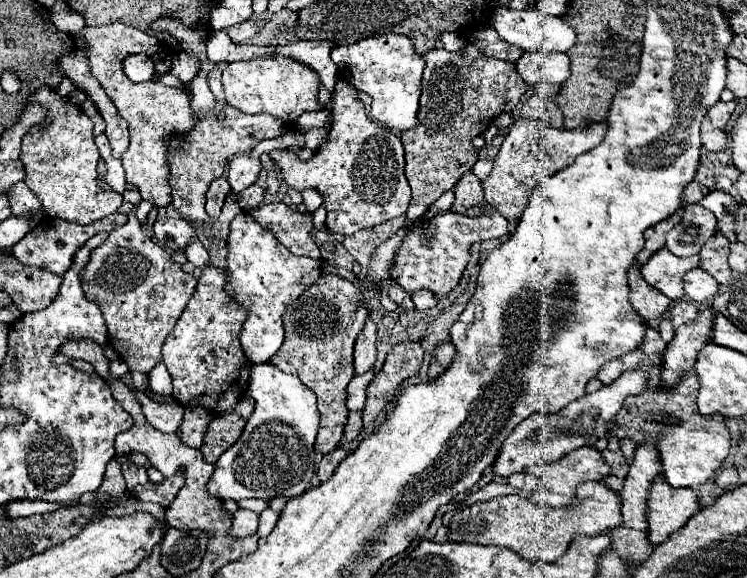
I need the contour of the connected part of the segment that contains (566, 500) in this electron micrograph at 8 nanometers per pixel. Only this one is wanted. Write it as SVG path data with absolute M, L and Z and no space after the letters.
M580 447L576 451L570 451L570 455L564 455L562 459L554 461L554 463L536 463L524 469L526 473L532 473L538 483L536 493L542 497L542 503L550 505L550 507L566 507L572 503L574 493L576 493L576 485L584 483L584 481L600 481L606 475L610 475L610 467L604 461L602 453L596 451L594 447Z

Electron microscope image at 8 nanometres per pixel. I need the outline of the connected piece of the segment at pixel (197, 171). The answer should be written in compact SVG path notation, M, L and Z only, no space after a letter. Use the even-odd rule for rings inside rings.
M224 105L220 113L206 113L196 119L196 125L188 135L170 135L170 187L172 205L192 221L208 221L204 211L204 195L210 181L220 177L226 167L226 159L232 155L252 151L262 139L274 139L286 131L286 125L272 115L246 115L238 109ZM178 163L182 163L182 175L178 175Z

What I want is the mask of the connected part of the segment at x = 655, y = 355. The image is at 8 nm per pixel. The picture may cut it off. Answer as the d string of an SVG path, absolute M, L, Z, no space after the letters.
M654 329L646 331L644 345L632 353L622 355L620 359L608 361L600 367L598 379L602 385L612 383L618 375L626 371L634 371L634 367L650 367L650 387L642 391L642 395L634 395L634 399L626 399L622 405L622 411L610 421L608 433L616 435L618 439L630 439L636 445L644 441L654 441L656 449L660 453L664 477L670 487L690 487L696 489L698 485L706 483L716 469L724 465L724 459L730 451L730 433L726 429L726 423L722 417L704 419L698 413L696 407L696 395L698 395L698 375L694 375L694 369L686 371L684 377L680 377L678 385L666 387L662 383L662 355L666 351L666 343L662 341L660 333Z

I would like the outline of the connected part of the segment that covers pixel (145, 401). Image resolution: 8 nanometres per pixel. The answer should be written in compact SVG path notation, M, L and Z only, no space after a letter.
M142 391L138 393L138 399L142 403L142 411L148 419L148 423L154 423L158 431L164 433L174 433L184 417L184 407L178 407L176 401L170 403L156 403L152 399L148 399L148 395L144 395Z

